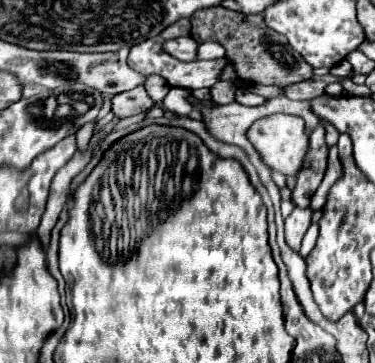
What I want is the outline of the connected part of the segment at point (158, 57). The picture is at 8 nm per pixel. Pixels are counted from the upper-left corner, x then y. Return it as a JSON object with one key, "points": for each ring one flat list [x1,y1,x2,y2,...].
{"points":[[143,41,137,43,129,49,129,57,127,57,127,65,131,69,135,69,141,75,161,75,169,87,183,87,183,89,201,89,201,87,211,87,213,83,219,81,219,73,223,69,223,65,227,65,227,59,221,61,193,61,193,63,181,63,175,57,171,57,169,53,165,53,163,43,161,41]]}

